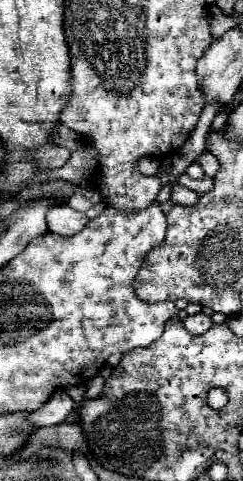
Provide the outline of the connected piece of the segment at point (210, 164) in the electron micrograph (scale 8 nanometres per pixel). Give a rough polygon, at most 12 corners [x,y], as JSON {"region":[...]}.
{"region":[[211,153],[199,155],[207,177],[214,177],[221,169],[219,159]]}

